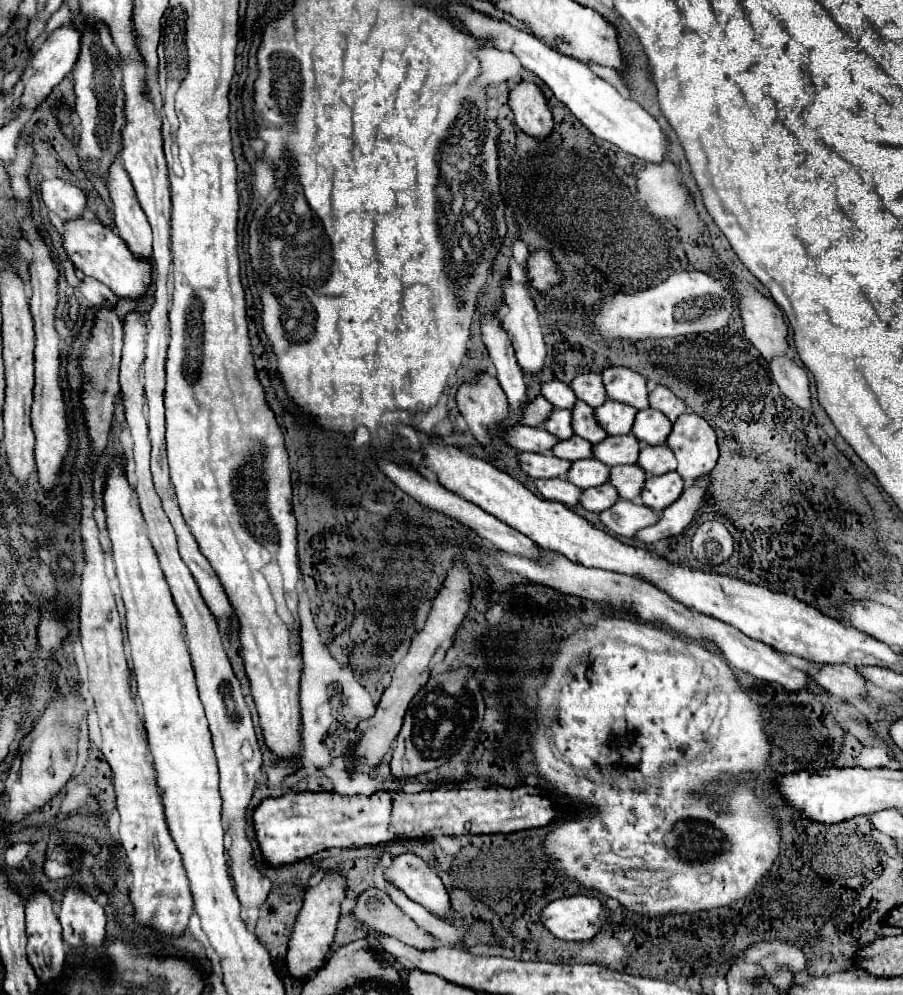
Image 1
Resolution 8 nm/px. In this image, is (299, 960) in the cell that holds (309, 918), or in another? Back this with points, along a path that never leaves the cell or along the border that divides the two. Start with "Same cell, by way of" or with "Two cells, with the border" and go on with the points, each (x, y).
Same cell, by way of (299, 939)

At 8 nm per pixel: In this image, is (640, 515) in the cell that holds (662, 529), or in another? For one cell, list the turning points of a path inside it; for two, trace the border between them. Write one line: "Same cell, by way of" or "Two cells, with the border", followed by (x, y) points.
Two cells, with the border (632, 541), (632, 539), (637, 535), (638, 531), (648, 528), (650, 527), (650, 525), (656, 524), (659, 519), (659, 514)

